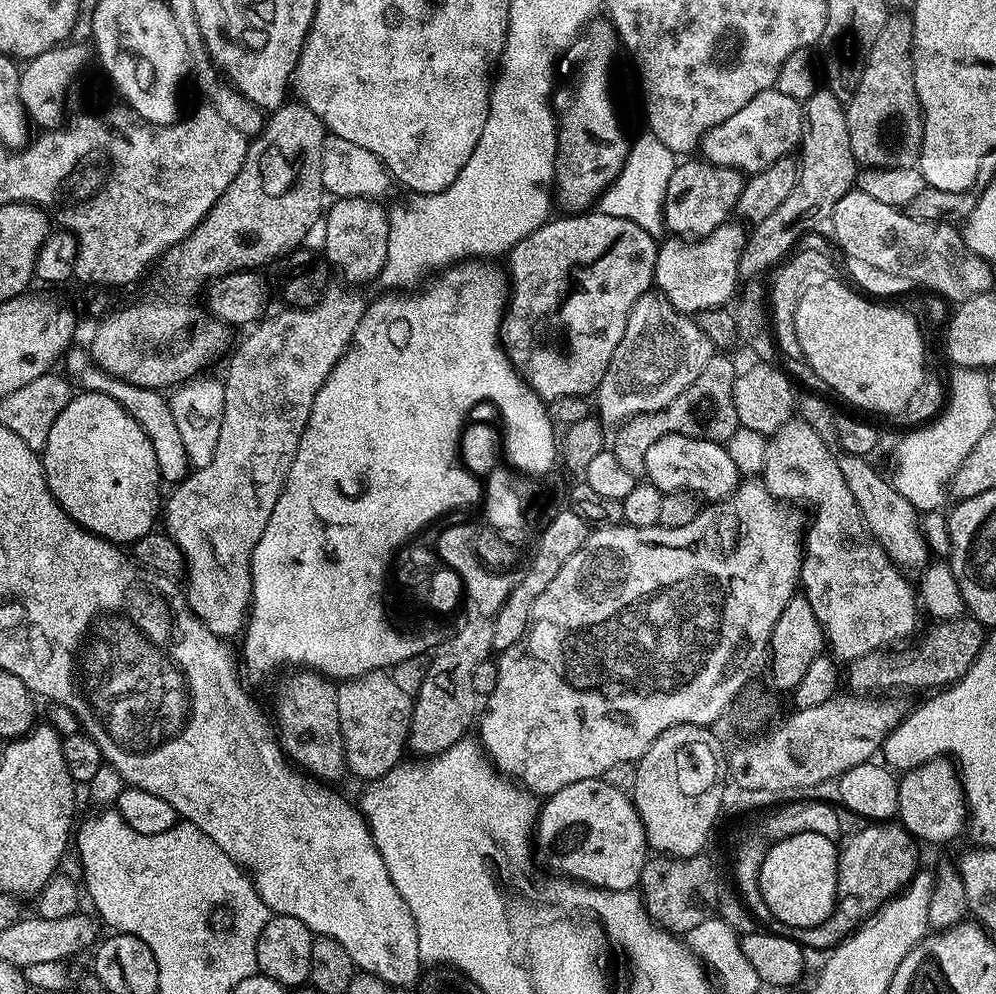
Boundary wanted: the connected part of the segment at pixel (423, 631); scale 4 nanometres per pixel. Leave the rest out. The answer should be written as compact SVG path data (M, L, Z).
M424 522L422 534L410 532L398 541L402 546L394 548L392 556L384 559L380 573L378 602L390 616L393 627L408 637L431 638L447 633L457 621L458 609L465 603L466 584L462 574L450 570L444 556L436 553L436 536L438 530L432 522Z

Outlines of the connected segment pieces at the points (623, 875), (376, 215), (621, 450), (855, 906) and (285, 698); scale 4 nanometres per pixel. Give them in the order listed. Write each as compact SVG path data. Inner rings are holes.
M597 778L594 780L583 780L582 782L574 782L570 786L566 786L562 790L558 790L555 794L552 796L547 797L543 801L542 807L539 809L537 818L536 818L536 827L534 829L534 844L535 847L538 849L538 856L540 852L540 856L542 859L545 860L546 863L549 864L550 867L553 868L553 873L559 874L561 877L575 880L581 884L590 884L593 888L608 888L611 890L611 892L630 892L633 891L639 885L640 882L640 875L642 874L642 866L650 859L650 849L648 846L648 839L646 838L646 834L644 833L644 823L640 821L640 815L638 814L638 810L636 809L636 805L632 803L632 797L629 795L629 793L623 792L622 790L614 790L614 786L610 786L606 781L603 780L603 778Z
M349 196L333 199L331 203L327 205L326 215L322 220L322 228L324 224L323 255L335 271L337 268L344 275L345 285L364 286L360 284L368 284L371 280L373 283L379 277L382 266L388 261L386 246L388 245L389 209L383 208L380 200Z
M713 354L710 362L706 362L702 374L694 378L694 382L686 386L686 390L682 390L682 394L678 394L678 398L674 398L668 408L631 416L615 429L616 437L613 440L611 437L610 451L624 469L630 470L630 474L637 478L643 477L646 450L650 450L650 446L654 446L654 442L658 442L658 438L667 432L681 432L684 436L699 436L715 444L727 445L728 439L738 427L732 399L732 387L738 368L726 357L724 354Z
M846 810L840 815L840 829L842 839L837 849L836 905L832 912L818 926L804 928L786 926L784 922L770 919L766 924L768 932L798 941L808 950L831 949L855 932L865 920L871 919L883 903L903 891L915 876L919 867L918 844L902 824L894 820L867 822Z
M327 678L288 680L276 696L275 727L280 747L299 771L321 781L340 780L346 776L344 739L338 718L337 685Z

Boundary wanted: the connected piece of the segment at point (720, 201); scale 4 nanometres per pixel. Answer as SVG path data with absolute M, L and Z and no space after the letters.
M703 158L692 160L689 164L677 163L670 174L670 182L666 182L665 229L676 238L709 236L718 226L729 223L745 181L735 168L710 164Z

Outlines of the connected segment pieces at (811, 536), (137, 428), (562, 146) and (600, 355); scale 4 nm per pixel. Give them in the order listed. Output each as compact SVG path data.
M793 418L768 437L762 482L775 500L787 502L792 506L812 504L812 520L810 516L810 523L802 536L798 584L824 630L827 651L837 661L851 662L871 652L887 649L895 645L892 644L895 640L904 640L915 630L918 592L913 581L911 584L903 576L904 572L893 563L886 550L867 528L862 510L854 500L846 478L842 478L842 473L838 470L836 455L830 445L808 424L802 419Z
M86 391L73 395L66 410L62 410L54 426L50 426L50 438L46 438L42 463L52 497L75 524L88 532L114 544L131 546L138 538L157 527L158 513L162 508L162 479L158 462L155 461L154 448L142 426L114 398Z
M611 31L600 32L593 40L584 44L580 52L580 65L576 68L576 81L569 88L557 87L554 92L554 111L558 117L556 133L556 182L554 196L565 204L568 210L584 210L597 199L600 193L616 179L622 170L624 159L628 157L629 137L624 137L620 129L620 116L612 101L612 88L608 85L608 67L612 64L612 51L618 48L618 40Z
M588 210L583 214L564 214L561 220L549 219L534 234L522 238L514 247L506 253L506 275L510 281L510 295L508 307L504 313L504 319L500 321L500 343L504 353L508 355L508 361L512 363L516 373L524 383L529 384L547 402L554 398L566 398L567 396L587 397L595 393L599 388L606 370L610 366L610 358L614 358L614 350L618 350L618 342L622 342L622 334L626 334L626 322L630 318L630 310L642 294L646 294L653 287L656 278L656 250L657 241L642 226L630 222L626 218L614 218L610 214L599 210Z

